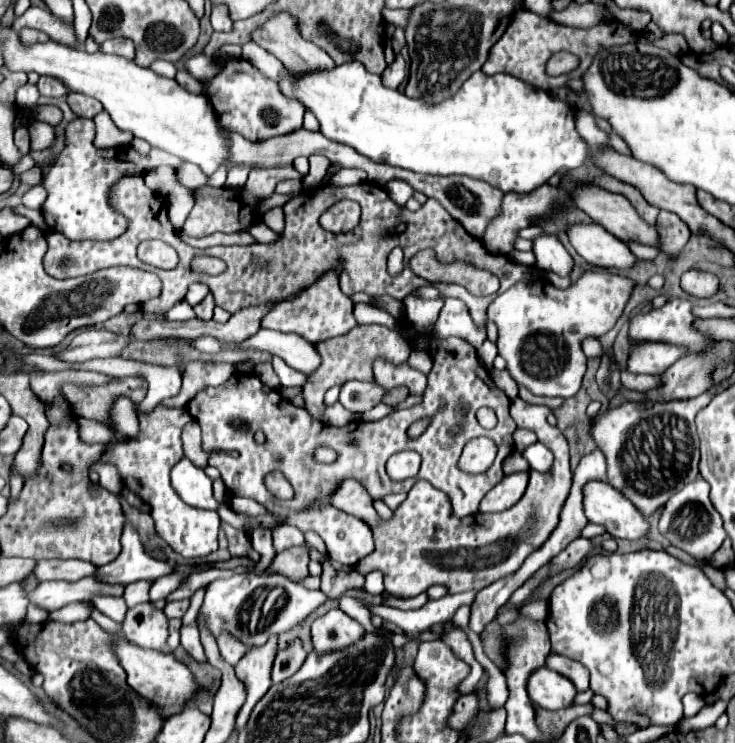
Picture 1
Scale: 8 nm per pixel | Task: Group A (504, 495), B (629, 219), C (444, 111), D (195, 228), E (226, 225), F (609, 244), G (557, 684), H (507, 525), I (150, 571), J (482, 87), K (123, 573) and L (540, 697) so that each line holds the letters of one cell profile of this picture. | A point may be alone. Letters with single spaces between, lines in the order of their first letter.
A
B
C J
D E
F
G L
H
I K

